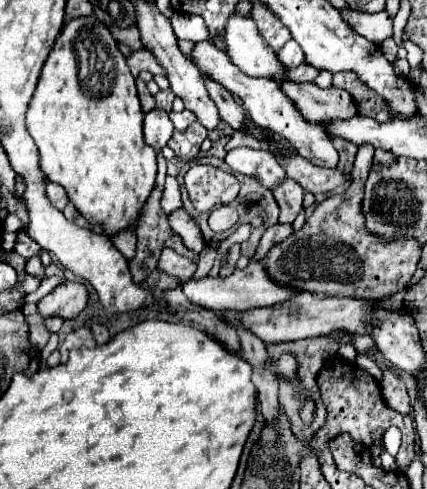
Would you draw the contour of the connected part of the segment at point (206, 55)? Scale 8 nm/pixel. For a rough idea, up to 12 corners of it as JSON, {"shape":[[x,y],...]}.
{"shape":[[211,40],[189,58],[243,100],[257,126],[315,166],[335,168],[321,124],[305,122],[277,80],[251,78]]}

